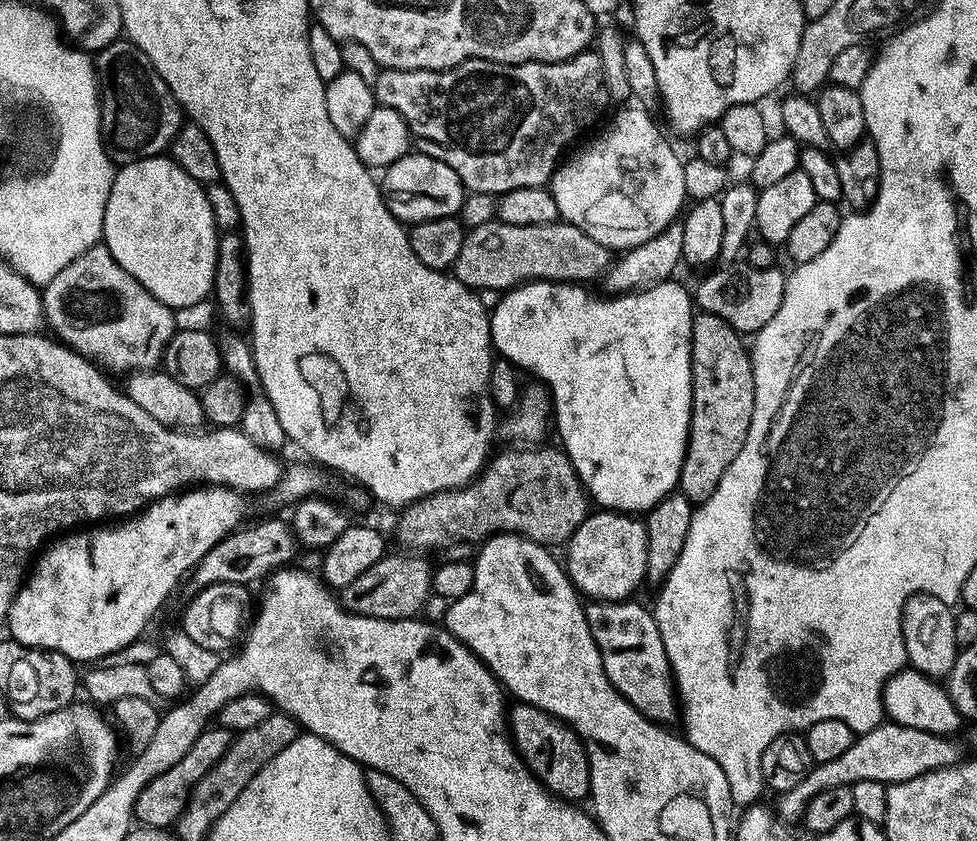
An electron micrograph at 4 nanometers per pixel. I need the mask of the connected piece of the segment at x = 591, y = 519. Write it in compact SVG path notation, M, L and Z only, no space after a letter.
M593 511L566 541L566 571L581 597L594 600L626 600L646 580L648 526L639 515Z

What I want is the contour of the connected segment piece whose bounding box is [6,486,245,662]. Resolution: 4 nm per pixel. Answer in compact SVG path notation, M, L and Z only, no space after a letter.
M196 486L191 490L181 491L179 494L164 496L162 499L147 505L139 514L117 523L120 524L117 528L108 528L112 526L92 526L87 530L76 530L71 534L64 534L59 538L53 539L51 543L39 553L30 575L21 583L19 590L16 591L15 598L12 599L12 605L8 611L6 621L6 627L8 627L7 635L28 648L40 648L49 652L61 652L62 655L68 656L73 662L80 662L80 660L100 662L104 656L112 654L116 650L121 650L124 646L129 646L130 643L141 639L141 637L145 635L146 631L144 631L144 627L155 618L156 611L167 602L168 595L179 586L180 579L182 579L188 571L189 575L193 569L199 566L200 563L204 561L204 557L207 556L210 549L215 548L216 545L220 544L243 525L240 523L244 520L244 500L245 497L241 495L241 493L234 491L233 488Z

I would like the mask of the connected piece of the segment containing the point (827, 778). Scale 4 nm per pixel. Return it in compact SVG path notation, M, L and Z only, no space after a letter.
M881 722L874 730L861 732L856 741L839 758L830 762L816 764L794 786L794 790L779 793L775 811L785 822L799 821L803 817L806 806L814 794L831 788L847 788L858 782L882 782L884 785L906 782L910 778L918 778L930 770L949 768L961 763L960 744L952 736L939 736L936 732L914 730L914 726L902 726L891 722Z

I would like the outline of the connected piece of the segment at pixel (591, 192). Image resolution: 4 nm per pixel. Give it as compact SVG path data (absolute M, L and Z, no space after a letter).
M632 106L621 107L624 109L609 122L608 129L573 160L565 159L550 181L560 220L578 226L610 250L627 250L654 238L681 215L686 204L681 157L676 157L645 109L628 107Z

